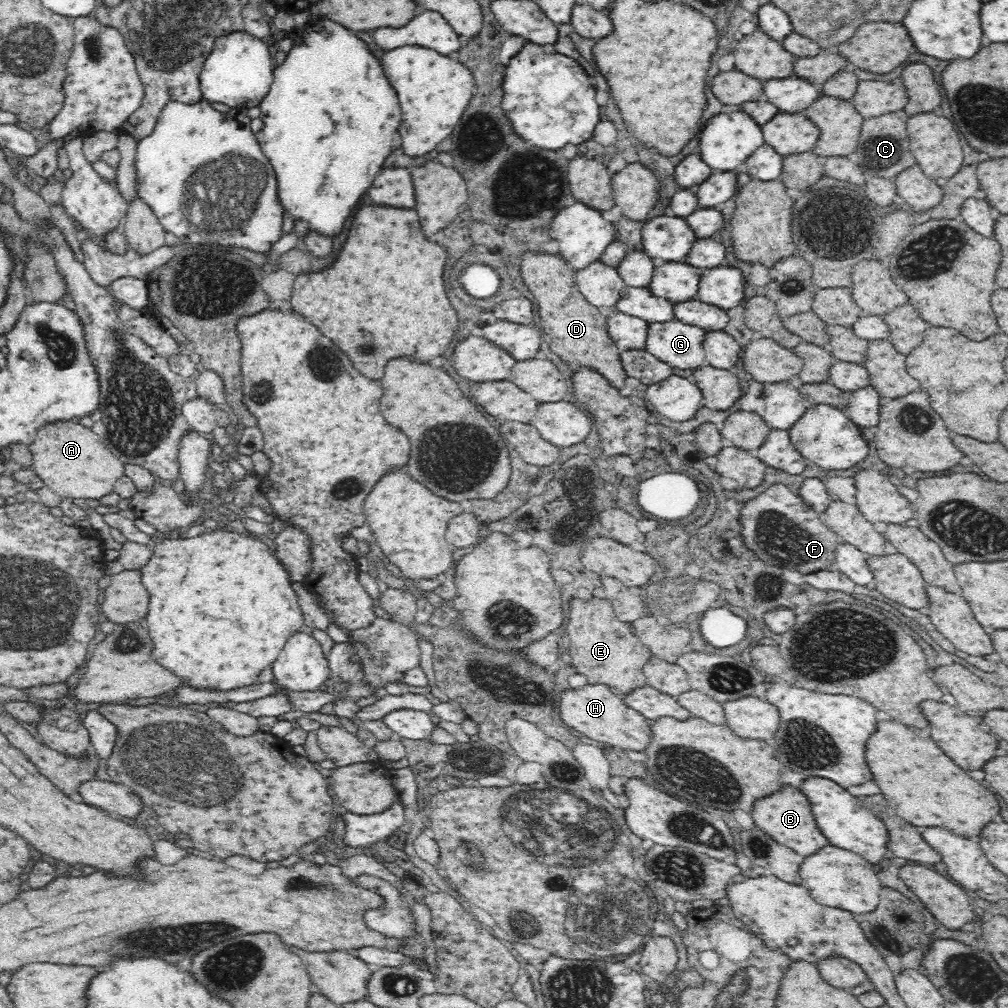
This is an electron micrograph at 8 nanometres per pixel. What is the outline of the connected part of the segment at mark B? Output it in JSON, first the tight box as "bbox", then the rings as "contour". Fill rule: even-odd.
{"bbox":[752,786,828,856],"contour":[[[784,786],[780,792],[758,800],[758,804],[754,804],[752,816],[754,816],[754,822],[762,830],[766,830],[766,833],[774,836],[774,840],[780,842],[780,844],[786,844],[788,848],[796,850],[802,856],[810,856],[810,854],[818,852],[818,848],[828,844],[826,836],[820,832],[820,828],[816,824],[810,800],[800,788]]]}

